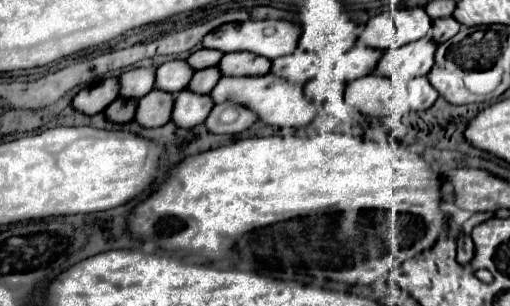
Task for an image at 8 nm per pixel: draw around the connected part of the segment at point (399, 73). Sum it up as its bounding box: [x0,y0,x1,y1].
[376,37,436,81]

